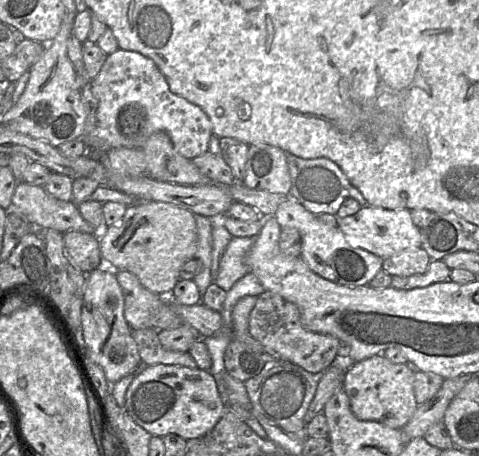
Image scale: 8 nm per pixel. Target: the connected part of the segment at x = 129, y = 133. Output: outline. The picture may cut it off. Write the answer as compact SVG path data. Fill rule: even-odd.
M118 48L107 56L99 74L91 81L92 92L98 100L96 127L87 136L87 154L98 157L111 148L141 148L150 135L163 131L170 137L175 150L188 159L194 159L208 151L213 135L212 123L197 105L173 93L158 66L146 56Z

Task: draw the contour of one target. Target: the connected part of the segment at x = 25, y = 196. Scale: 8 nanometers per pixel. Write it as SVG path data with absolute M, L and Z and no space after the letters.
M18 182L12 196L14 211L23 213L36 229L54 229L62 234L81 231L99 232L79 212L77 204L62 201L49 195L43 187Z

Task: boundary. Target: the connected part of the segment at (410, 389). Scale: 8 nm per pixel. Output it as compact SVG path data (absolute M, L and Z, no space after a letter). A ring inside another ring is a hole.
M383 355L355 363L347 370L343 384L353 414L362 421L378 422L393 429L403 428L418 407L414 395L415 371L410 364L393 364Z

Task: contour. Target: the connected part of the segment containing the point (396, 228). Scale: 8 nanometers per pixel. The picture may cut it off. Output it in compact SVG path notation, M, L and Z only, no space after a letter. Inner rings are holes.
M366 205L357 213L338 219L338 228L351 246L364 249L384 260L402 251L421 247L420 229L414 225L410 211Z

